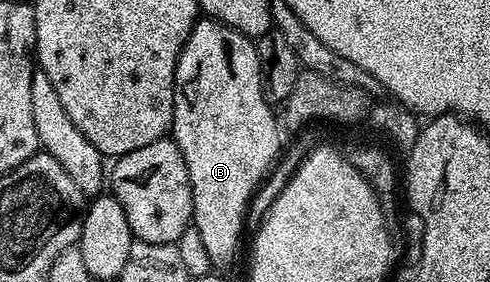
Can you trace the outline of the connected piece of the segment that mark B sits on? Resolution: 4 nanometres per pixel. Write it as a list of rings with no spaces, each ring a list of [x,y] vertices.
[[[196,21],[177,59],[175,106],[169,133],[189,171],[193,227],[201,231],[201,240],[209,250],[212,266],[227,265],[234,259],[243,237],[243,223],[248,220],[251,199],[280,156],[281,137],[277,133],[275,115],[276,110],[272,102],[265,99],[261,87],[261,63],[257,59],[255,41],[219,21]]]

